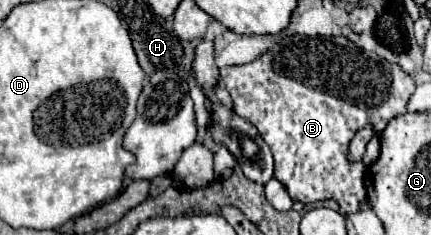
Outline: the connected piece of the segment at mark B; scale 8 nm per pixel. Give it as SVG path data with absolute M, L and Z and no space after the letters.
M293 35L293 37L287 37L283 43L277 43L273 45L265 55L261 55L259 59L247 63L247 65L235 65L235 67L223 67L221 69L221 79L223 83L227 85L229 93L231 93L231 99L235 103L235 113L249 121L253 127L257 127L259 135L263 137L263 141L271 147L273 151L273 159L275 159L275 177L283 183L283 187L287 189L289 197L293 201L301 201L301 203L313 203L313 201L323 201L323 199L335 199L341 207L341 213L343 215L351 215L355 211L359 211L359 205L361 201L367 197L367 191L365 191L365 165L363 163L351 163L347 159L347 151L349 151L349 141L355 137L355 133L367 125L373 127L373 131L377 135L381 135L381 131L387 127L387 123L397 117L397 115L403 115L407 111L407 101L411 99L413 91L415 91L415 81L411 75L407 75L397 63L389 63L387 59L379 57L377 53L367 53L363 49L359 49L357 45L353 45L347 37L307 37L307 35Z

